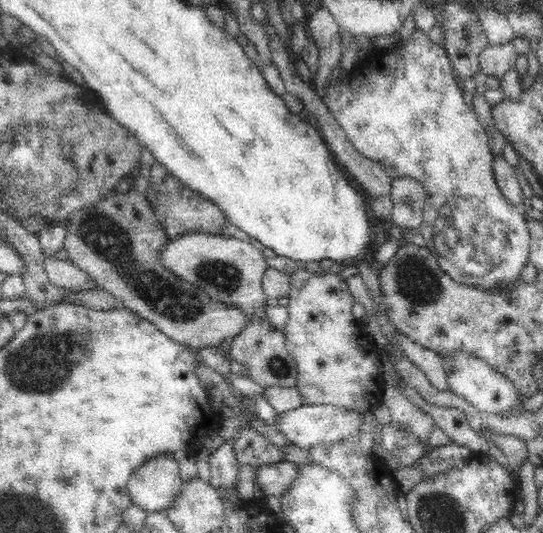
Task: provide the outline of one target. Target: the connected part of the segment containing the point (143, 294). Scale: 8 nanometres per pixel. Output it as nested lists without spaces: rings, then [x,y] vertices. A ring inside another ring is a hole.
[[[132,188],[124,193],[111,192],[101,203],[97,202],[93,209],[85,211],[83,217],[77,211],[71,213],[68,224],[64,239],[68,259],[77,263],[92,281],[107,288],[107,291],[113,294],[115,303],[122,303],[139,316],[147,318],[157,325],[161,332],[167,334],[167,337],[199,350],[235,339],[253,323],[253,314],[249,314],[252,311],[239,308],[233,303],[215,300],[203,286],[183,278],[171,266],[165,266],[161,255],[173,240],[168,237],[168,229],[159,223],[145,191]]]

